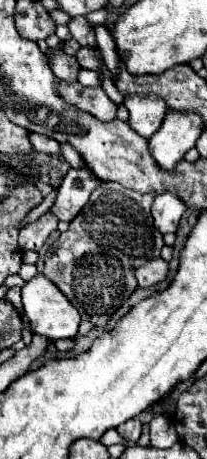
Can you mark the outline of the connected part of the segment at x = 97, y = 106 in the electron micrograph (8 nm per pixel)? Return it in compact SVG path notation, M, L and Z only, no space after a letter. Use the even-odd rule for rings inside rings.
M59 82L59 94L79 110L85 110L101 122L113 122L117 118L115 102L103 92L103 88L83 88L79 82Z

